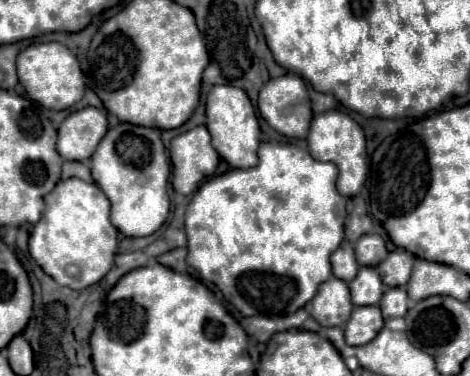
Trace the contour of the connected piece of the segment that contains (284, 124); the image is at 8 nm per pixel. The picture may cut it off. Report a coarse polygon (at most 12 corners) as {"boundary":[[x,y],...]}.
{"boundary":[[299,75],[269,79],[259,115],[277,133],[307,137],[313,113]]}

